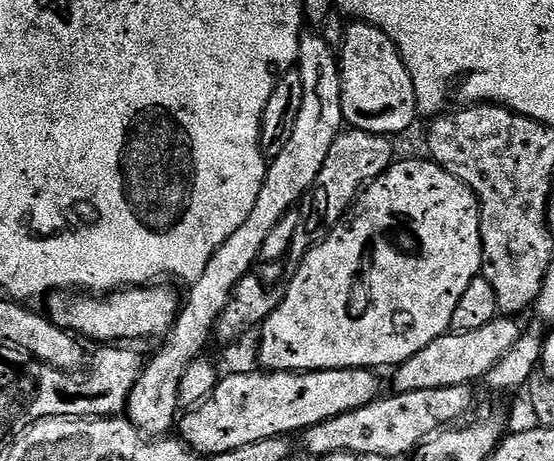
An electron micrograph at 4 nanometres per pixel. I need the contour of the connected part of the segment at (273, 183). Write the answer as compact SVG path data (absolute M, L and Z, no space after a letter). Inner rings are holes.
M306 31L299 37L296 71L300 75L300 83L304 87L304 99L300 99L300 115L296 115L296 123L292 127L292 135L288 138L288 144L284 146L284 151L280 151L280 155L276 155L267 164L266 178L260 187L260 195L256 195L256 205L249 212L248 219L244 219L244 223L240 223L240 227L236 227L236 231L232 231L232 235L228 235L228 239L224 239L224 243L216 251L216 255L212 255L212 259L208 259L208 267L204 267L204 275L200 275L200 279L196 279L189 286L190 298L187 301L185 298L181 302L178 318L174 321L174 328L166 334L164 340L159 344L163 345L159 347L158 354L151 361L149 358L143 364L142 374L138 376L128 395L124 410L125 416L143 435L158 439L169 434L166 432L173 425L175 428L180 417L180 402L178 400L180 379L184 379L186 368L205 354L202 352L205 351L206 344L212 341L218 319L224 311L236 283L240 283L240 279L244 279L244 275L255 268L254 261L257 262L260 258L260 247L264 247L264 239L268 239L268 235L276 227L276 223L280 223L280 219L301 202L302 197L312 187L312 183L316 183L316 175L320 175L320 167L324 167L324 159L328 159L328 151L332 149L332 143L338 134L343 132L338 58L332 46L322 38L321 32Z

